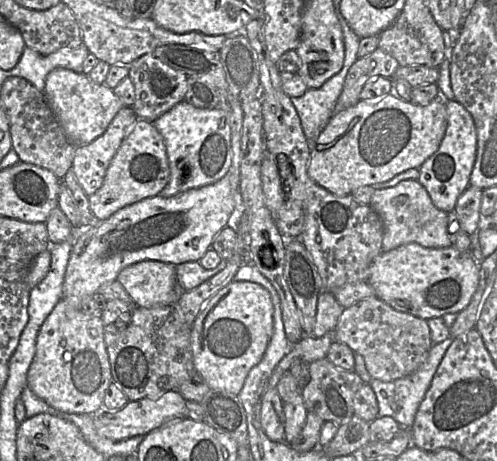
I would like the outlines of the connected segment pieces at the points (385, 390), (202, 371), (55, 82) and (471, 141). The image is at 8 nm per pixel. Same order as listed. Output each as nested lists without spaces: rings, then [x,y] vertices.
[[[449,336],[442,342],[435,345],[433,344],[424,363],[416,371],[407,376],[389,382],[371,378],[369,385],[376,395],[379,417],[392,417],[401,425],[402,428],[411,429],[419,405],[423,400],[434,374],[453,339],[453,337]]]
[[[232,280],[203,305],[191,328],[196,371],[212,391],[238,396],[249,371],[267,349],[274,330],[270,293],[258,283]]]
[[[68,69],[51,71],[46,77],[43,93],[65,136],[74,146],[90,144],[101,136],[123,107],[112,89],[105,84],[96,84],[88,75]]]
[[[455,99],[446,101],[447,128],[438,150],[419,168],[418,182],[426,189],[433,204],[446,213],[455,209],[458,198],[470,185],[470,176],[477,155],[477,130],[471,114]]]

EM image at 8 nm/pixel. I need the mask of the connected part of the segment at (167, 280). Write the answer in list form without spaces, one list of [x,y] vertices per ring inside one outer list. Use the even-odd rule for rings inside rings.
[[[153,260],[135,263],[121,270],[118,281],[137,307],[174,305],[177,283],[175,266]]]

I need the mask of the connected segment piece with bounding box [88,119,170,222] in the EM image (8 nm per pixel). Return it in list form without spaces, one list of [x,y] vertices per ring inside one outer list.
[[[138,119],[112,158],[101,187],[89,196],[95,219],[105,221],[121,208],[158,195],[169,181],[170,167],[164,140],[154,124]]]

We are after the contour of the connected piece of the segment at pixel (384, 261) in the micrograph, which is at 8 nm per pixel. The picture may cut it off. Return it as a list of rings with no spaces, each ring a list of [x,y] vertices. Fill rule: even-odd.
[[[411,242],[381,252],[369,268],[367,282],[373,287],[375,296],[393,309],[428,320],[448,313],[459,313],[468,305],[478,286],[479,264],[470,251],[459,251],[453,246],[430,248]]]

